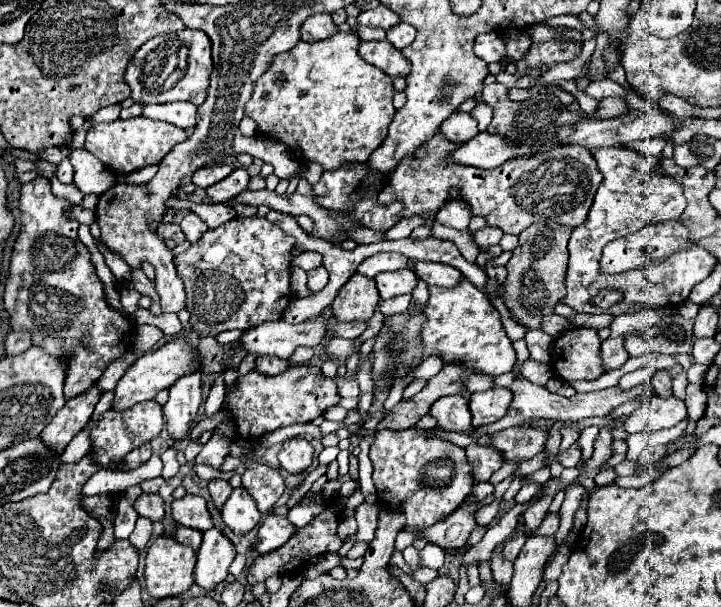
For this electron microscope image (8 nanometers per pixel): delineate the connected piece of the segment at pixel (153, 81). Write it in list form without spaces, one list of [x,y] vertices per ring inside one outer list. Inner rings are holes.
[[[184,30],[158,38],[150,38],[132,58],[126,70],[126,82],[132,90],[130,98],[138,104],[168,104],[176,100],[188,100],[200,106],[208,96],[208,80],[212,74],[212,44],[206,32]],[[178,66],[178,80],[172,88],[164,88],[164,80]]]

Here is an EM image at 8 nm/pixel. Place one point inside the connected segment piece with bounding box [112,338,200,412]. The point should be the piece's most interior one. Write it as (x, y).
(157, 370)

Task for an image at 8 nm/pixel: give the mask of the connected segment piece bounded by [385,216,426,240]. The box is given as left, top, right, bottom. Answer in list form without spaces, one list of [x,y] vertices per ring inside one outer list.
[[[419,216],[402,218],[394,227],[385,233],[386,240],[399,240],[407,238],[411,235],[415,228],[425,223],[426,221]]]

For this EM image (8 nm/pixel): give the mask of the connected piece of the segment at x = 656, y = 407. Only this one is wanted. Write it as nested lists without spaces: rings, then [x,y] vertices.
[[[674,394],[668,398],[662,396],[652,396],[646,402],[642,402],[642,406],[638,406],[626,420],[624,428],[626,432],[634,434],[634,432],[642,432],[644,428],[650,430],[662,430],[662,428],[670,428],[676,426],[678,422],[682,422],[686,418],[686,406],[684,400],[676,398]]]

